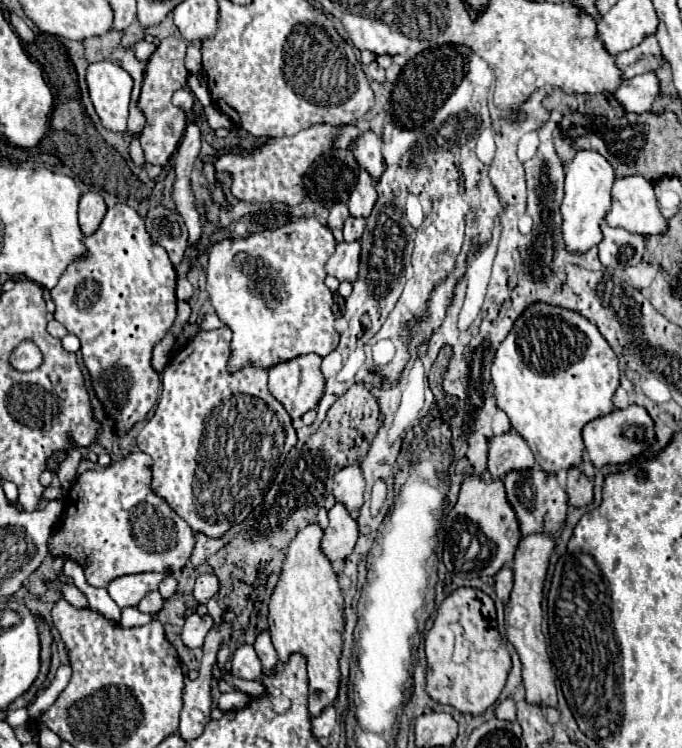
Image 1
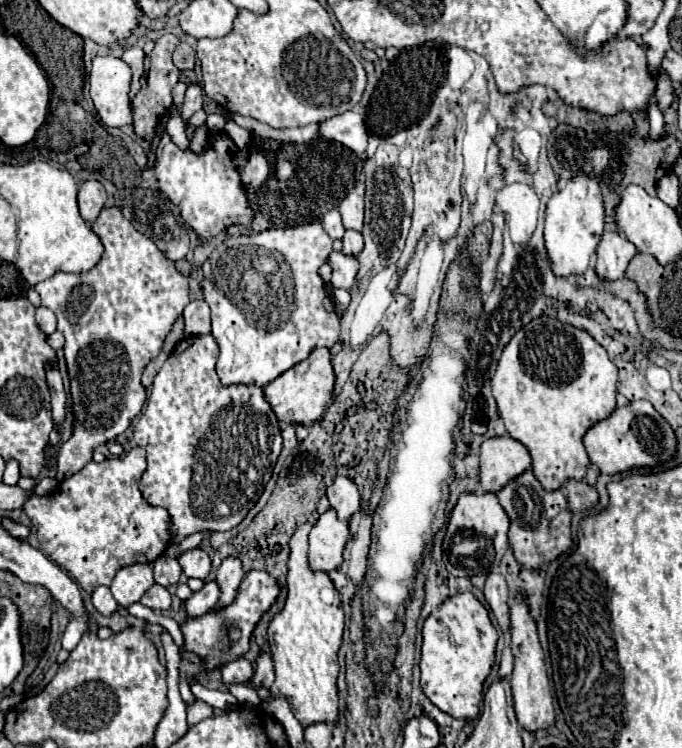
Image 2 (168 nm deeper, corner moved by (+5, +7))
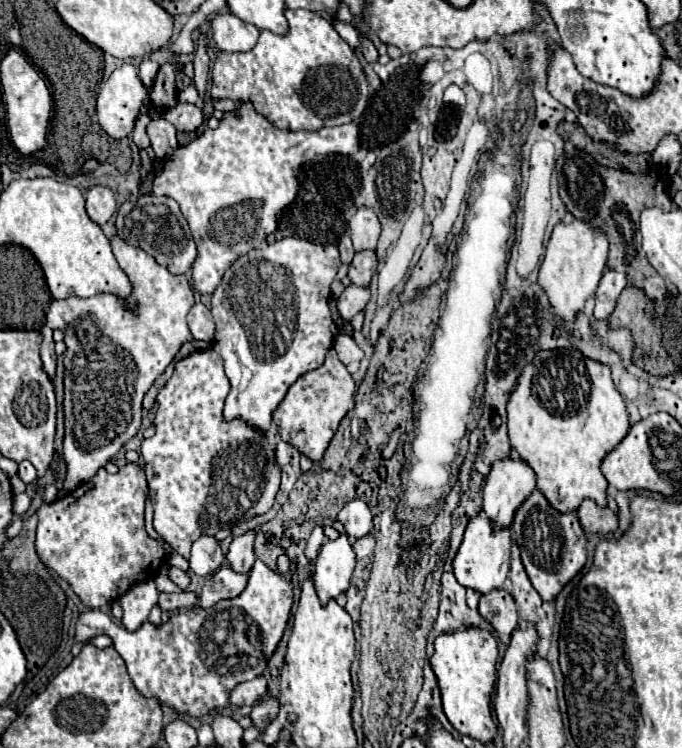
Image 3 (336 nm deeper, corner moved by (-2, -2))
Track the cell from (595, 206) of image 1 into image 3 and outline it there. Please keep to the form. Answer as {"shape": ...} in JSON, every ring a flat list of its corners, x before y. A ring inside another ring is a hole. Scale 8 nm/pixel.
{"shape":[[571,219,571,223,559,221,547,245,545,259,539,269,539,283,547,291,553,311,563,319,573,319,583,309,585,299,597,291,609,253,609,241,603,229,595,227,587,219]]}

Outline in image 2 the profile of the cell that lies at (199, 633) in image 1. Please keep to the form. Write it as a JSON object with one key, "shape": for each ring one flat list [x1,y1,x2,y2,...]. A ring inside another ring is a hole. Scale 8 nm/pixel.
{"shape":[[210,580,206,582,198,592,194,592,188,600,186,600,186,614,190,618,196,618,196,616,202,616,206,614,210,608,216,606,220,598,220,586,216,580]]}

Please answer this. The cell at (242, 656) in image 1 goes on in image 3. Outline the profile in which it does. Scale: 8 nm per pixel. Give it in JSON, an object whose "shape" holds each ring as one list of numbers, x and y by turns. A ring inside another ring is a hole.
{"shape":[[255,677,251,681,239,683,231,691,231,703,233,705,255,705,265,693,267,693,265,677]]}

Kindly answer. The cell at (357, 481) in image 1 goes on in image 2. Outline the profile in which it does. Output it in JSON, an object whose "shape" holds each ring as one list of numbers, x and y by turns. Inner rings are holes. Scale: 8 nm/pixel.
{"shape":[[338,476,326,490,330,506,336,510,342,522,348,522,352,514,360,510,360,492,356,484,344,476]]}

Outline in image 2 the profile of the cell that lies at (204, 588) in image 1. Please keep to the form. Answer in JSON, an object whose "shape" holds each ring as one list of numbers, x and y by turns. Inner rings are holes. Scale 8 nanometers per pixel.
{"shape":[[192,548,192,550,186,550,178,556,178,562,184,570,184,574,188,578,200,578,200,580,206,580,208,574,210,574,210,556,206,550,202,548]]}

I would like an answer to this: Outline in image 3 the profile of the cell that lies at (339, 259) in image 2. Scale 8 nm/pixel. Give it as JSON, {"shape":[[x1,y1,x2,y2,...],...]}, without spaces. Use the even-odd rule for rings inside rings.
{"shape":[[347,285,343,295,337,299,337,309,339,309,339,315,345,319,345,321,351,321,351,317,359,311,365,309,369,301,369,287,357,287,357,285]]}

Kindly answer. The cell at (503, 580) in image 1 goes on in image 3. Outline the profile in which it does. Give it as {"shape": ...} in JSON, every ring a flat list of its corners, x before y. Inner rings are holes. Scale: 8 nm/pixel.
{"shape":[[493,589,479,601,479,613,495,627,499,639,509,645,511,633,517,629,517,605,505,589]]}

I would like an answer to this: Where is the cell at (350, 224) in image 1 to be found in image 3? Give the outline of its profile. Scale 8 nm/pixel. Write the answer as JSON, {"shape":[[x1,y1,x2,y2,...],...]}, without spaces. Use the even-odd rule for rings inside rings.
{"shape":[[369,249,357,251,349,267,349,279,355,285,369,285,375,269,377,269,375,251,369,251]]}

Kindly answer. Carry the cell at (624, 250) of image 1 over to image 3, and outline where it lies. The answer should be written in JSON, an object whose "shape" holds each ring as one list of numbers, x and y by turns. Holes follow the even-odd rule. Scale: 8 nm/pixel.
{"shape":[[607,269,601,277,599,289,595,293,597,303,595,303,595,317,597,319,607,319,617,303,619,293,627,287,627,273,619,273,613,269]]}

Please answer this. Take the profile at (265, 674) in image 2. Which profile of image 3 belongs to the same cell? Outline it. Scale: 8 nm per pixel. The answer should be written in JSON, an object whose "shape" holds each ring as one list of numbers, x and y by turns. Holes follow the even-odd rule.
{"shape":[[265,697,261,699,253,711,251,711,251,719,253,723,263,731,275,717,277,717,277,711,279,711,279,701,277,697]]}

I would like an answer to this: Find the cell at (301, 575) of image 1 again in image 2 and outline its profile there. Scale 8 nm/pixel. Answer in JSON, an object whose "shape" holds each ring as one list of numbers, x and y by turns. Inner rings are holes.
{"shape":[[302,524,294,536,290,538,290,560,288,560,288,598,286,606,280,614,274,616,268,628,270,648,272,648,272,660,276,670,276,682,272,684,270,692,274,698,286,698,292,714,298,718,298,722,306,728,310,724,334,724,338,720,338,688,336,678,340,672,338,666,338,650,342,646,342,634,344,634,344,612,340,608,340,594,334,588,332,580,324,572,312,572,308,566,308,534,312,530,312,524]]}

